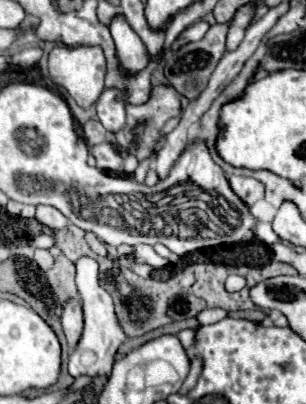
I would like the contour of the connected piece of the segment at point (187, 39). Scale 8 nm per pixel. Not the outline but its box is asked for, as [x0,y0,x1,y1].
[164,20,210,54]

